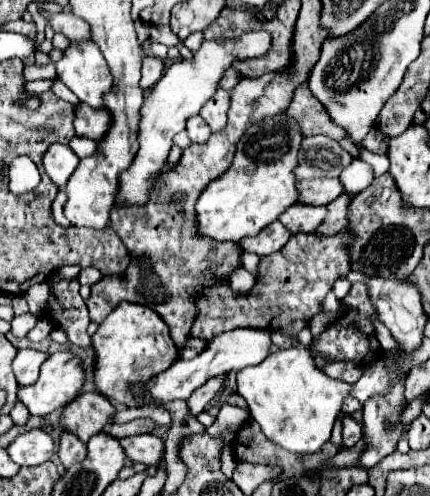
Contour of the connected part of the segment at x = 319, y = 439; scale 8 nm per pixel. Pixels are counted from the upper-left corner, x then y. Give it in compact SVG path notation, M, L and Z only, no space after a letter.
M304 328L297 336L299 345L291 351L279 351L269 355L263 363L241 369L237 373L237 393L247 401L251 417L261 425L263 435L291 451L291 453L317 453L329 439L337 417L341 415L341 405L347 397L354 397L363 406L375 395L389 391L389 377L385 365L379 361L375 369L365 373L357 383L349 385L339 379L327 377L319 371L309 355L312 335Z

